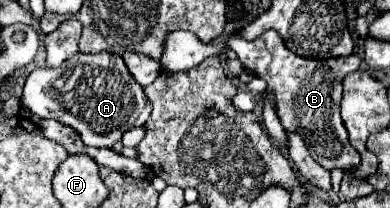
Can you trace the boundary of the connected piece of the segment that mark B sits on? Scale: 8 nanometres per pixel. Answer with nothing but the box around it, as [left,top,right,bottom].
[219,31,361,171]

